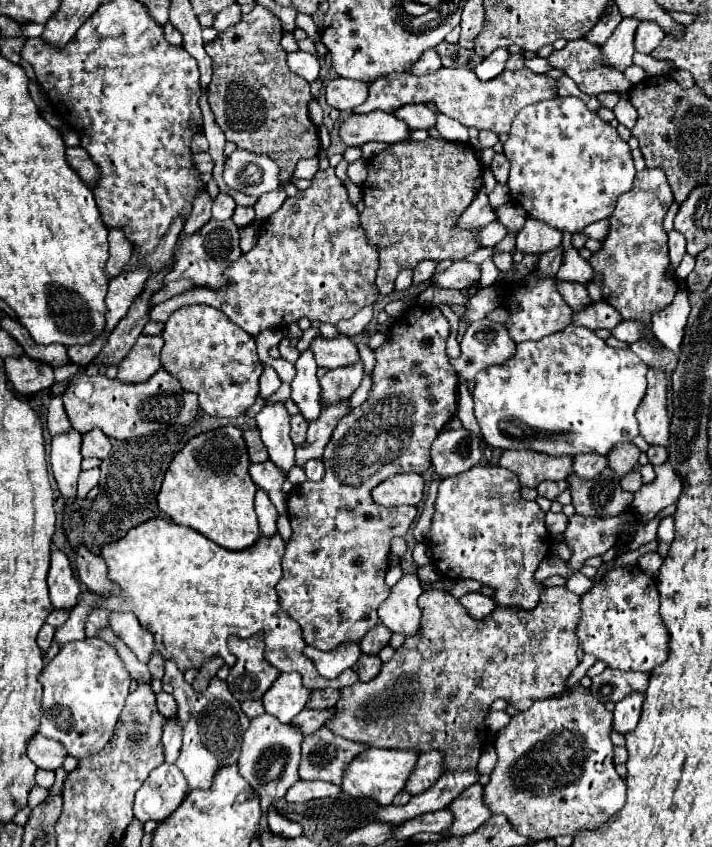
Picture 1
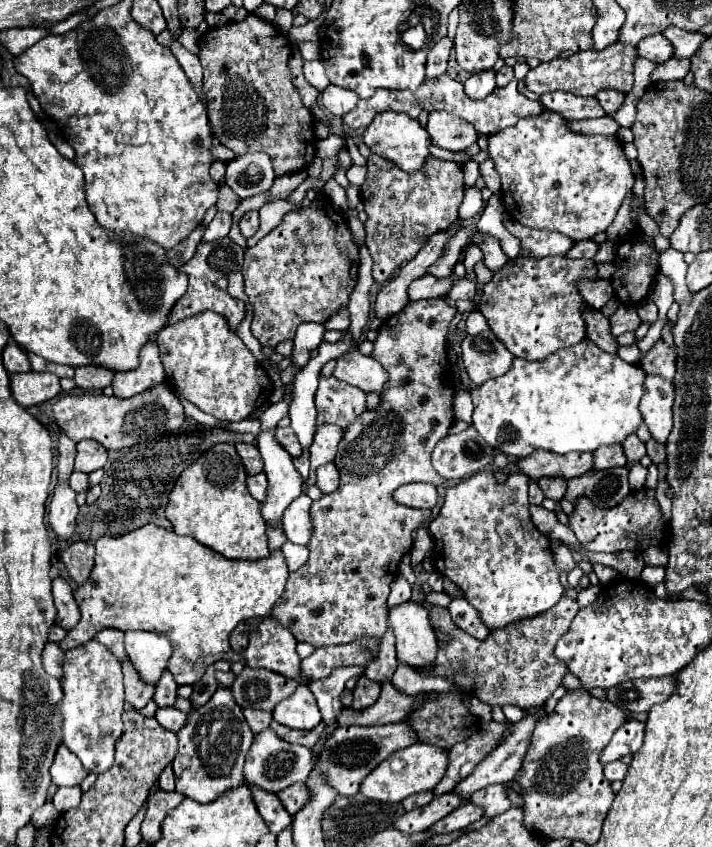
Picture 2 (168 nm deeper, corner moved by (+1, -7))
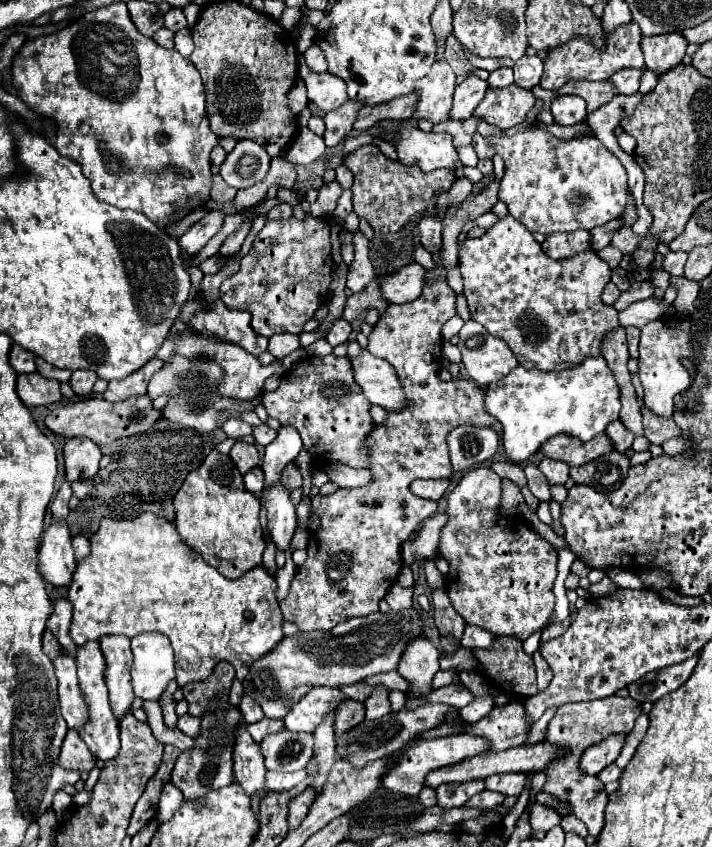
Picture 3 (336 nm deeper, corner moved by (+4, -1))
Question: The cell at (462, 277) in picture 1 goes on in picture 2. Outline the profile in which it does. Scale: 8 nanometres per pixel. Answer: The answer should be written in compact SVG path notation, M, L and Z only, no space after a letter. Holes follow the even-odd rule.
M424 274L422 278L414 280L408 286L408 296L410 300L422 300L422 298L444 298L450 288L452 288L454 280L452 278L436 278L430 274Z

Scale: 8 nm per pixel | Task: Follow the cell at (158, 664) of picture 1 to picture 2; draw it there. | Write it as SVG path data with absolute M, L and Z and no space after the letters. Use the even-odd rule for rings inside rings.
M164 670L162 678L160 678L158 684L156 684L154 702L156 702L158 706L172 706L174 700L176 700L176 688L178 688L178 684L174 682L172 674L170 674L168 670Z

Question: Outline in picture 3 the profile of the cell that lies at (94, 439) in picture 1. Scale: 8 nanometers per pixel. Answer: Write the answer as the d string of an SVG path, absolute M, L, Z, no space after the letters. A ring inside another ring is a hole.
M69 438L63 448L65 454L65 472L69 482L91 480L99 472L101 450L97 444L91 444L87 438Z

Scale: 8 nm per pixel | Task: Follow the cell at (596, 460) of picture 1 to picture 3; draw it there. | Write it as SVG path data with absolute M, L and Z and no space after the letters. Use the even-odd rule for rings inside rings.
M615 420L615 424L609 424L605 434L611 438L611 442L613 442L615 450L619 450L619 452L629 450L629 448L631 448L631 444L633 444L633 438L635 438L635 436L631 436L631 434L627 432L627 428L623 426L623 422L621 422L621 420Z

